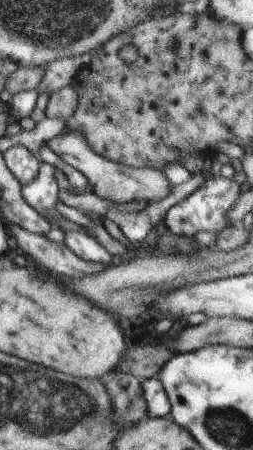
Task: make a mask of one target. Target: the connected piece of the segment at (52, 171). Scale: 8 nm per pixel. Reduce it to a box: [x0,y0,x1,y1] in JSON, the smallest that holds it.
[22,162,64,227]

